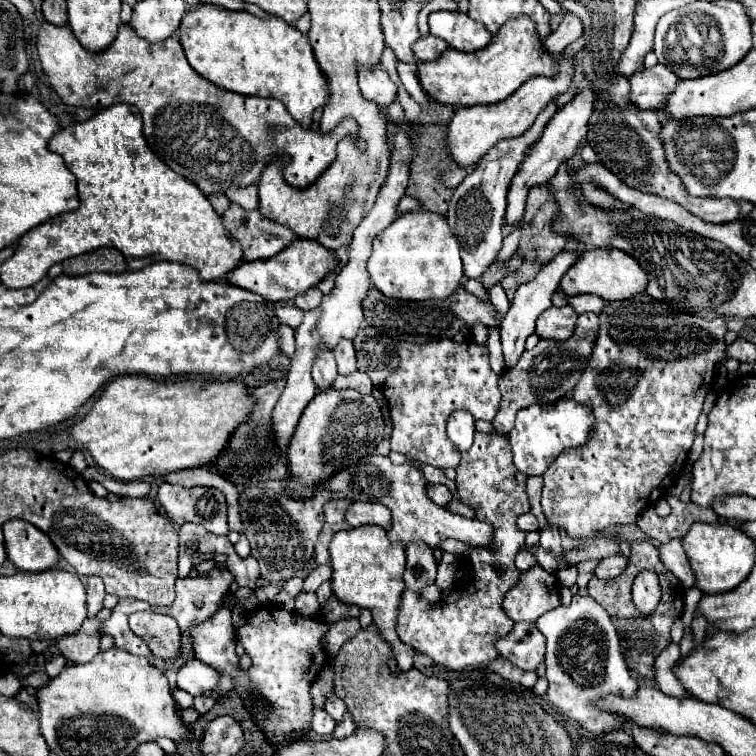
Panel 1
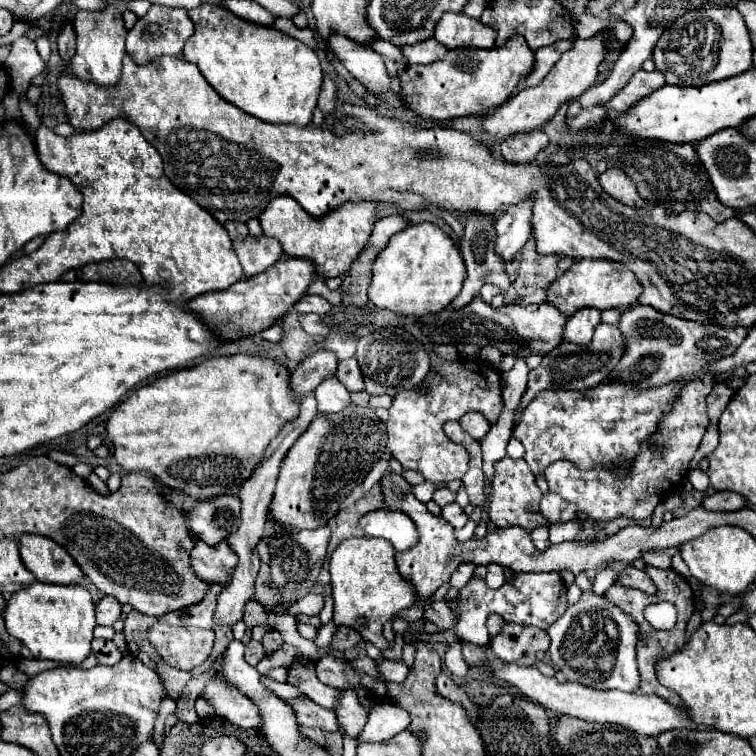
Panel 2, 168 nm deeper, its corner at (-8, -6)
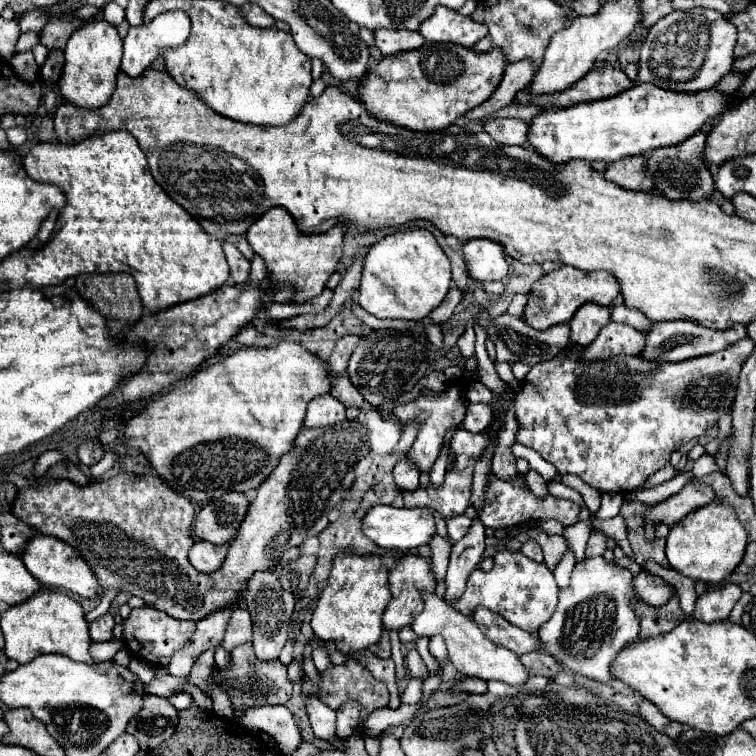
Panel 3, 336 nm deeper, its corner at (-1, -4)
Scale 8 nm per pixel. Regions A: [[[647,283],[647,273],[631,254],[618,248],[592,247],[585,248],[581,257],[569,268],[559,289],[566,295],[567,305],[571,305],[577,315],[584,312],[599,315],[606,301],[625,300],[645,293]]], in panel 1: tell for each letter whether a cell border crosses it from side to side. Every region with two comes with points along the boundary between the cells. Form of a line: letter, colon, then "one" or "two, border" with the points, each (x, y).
A: two, border (566, 296), (579, 293), (594, 293), (604, 302)

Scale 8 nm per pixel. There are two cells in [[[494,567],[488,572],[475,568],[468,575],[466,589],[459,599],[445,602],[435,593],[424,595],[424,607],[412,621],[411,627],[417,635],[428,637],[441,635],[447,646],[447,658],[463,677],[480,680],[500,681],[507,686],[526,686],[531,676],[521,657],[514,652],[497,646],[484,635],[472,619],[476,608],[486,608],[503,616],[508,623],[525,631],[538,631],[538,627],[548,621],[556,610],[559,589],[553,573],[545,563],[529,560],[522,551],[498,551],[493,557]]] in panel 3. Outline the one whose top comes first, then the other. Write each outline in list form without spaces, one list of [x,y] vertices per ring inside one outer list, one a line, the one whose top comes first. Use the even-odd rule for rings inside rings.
[[[498,551],[493,557],[494,567],[488,572],[475,568],[468,575],[466,589],[459,599],[449,603],[450,608],[472,619],[476,608],[486,608],[503,616],[508,623],[525,631],[538,631],[538,627],[548,621],[556,610],[559,589],[553,573],[545,563],[529,560],[522,551]]]
[[[435,593],[424,595],[424,607],[420,614],[417,614],[412,621],[411,627],[417,635],[428,637],[441,635],[444,637],[447,646],[447,658],[451,660],[453,666],[463,677],[480,678],[480,680],[500,681],[507,686],[526,686],[531,676],[521,657],[514,652],[497,646],[484,635],[474,622],[474,619],[456,612],[450,608],[449,603],[445,602]]]

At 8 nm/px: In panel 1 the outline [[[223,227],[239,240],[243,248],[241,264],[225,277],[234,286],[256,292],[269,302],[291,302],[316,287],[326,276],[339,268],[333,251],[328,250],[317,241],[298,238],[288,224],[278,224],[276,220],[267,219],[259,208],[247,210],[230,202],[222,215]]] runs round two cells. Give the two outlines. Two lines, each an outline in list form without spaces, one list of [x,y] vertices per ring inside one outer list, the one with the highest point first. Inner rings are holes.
[[[236,202],[229,203],[222,221],[223,227],[241,243],[244,261],[271,259],[296,238],[288,224],[278,224],[267,219],[259,208],[247,210]]]
[[[296,237],[290,246],[278,252],[278,255],[271,256],[271,259],[241,261],[225,279],[234,286],[258,293],[269,302],[291,302],[295,296],[316,287],[326,276],[339,268],[339,262],[335,260],[333,253],[317,241]]]

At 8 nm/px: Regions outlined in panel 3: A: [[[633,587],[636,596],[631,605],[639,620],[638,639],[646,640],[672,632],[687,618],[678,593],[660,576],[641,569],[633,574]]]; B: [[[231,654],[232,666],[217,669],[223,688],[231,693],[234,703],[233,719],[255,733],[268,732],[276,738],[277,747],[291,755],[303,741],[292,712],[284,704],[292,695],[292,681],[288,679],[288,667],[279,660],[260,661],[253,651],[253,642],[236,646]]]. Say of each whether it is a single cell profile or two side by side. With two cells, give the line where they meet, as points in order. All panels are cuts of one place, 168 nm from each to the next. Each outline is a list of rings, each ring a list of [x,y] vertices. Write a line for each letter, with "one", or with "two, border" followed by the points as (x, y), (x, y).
A: two, border (671, 588), (667, 600), (657, 606), (646, 603), (636, 596)
B: two, border (283, 705), (265, 704), (246, 707), (237, 719)

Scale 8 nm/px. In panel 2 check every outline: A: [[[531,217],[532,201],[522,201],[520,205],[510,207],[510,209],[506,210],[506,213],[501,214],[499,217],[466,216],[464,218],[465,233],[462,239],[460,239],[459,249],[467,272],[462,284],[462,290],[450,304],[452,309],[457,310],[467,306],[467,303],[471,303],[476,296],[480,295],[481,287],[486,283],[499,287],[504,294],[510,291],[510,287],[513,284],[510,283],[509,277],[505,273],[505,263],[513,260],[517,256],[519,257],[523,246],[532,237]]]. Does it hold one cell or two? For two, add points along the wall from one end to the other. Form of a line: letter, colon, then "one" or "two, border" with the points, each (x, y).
A: two, border (496, 217), (493, 225), (495, 234), (492, 244), (493, 250), (505, 262)

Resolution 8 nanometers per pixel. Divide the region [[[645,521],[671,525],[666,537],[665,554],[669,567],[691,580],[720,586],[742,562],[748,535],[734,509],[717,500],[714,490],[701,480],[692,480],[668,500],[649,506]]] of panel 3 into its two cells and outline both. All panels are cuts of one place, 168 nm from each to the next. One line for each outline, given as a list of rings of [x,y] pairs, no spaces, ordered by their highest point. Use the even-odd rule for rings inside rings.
[[[692,480],[684,485],[678,494],[670,496],[668,500],[660,504],[649,506],[645,512],[645,521],[655,523],[655,525],[659,523],[673,525],[716,499],[716,493],[708,484],[701,480]]]
[[[714,500],[673,525],[666,537],[665,554],[669,567],[691,580],[720,586],[742,562],[748,535],[734,509],[725,502]]]

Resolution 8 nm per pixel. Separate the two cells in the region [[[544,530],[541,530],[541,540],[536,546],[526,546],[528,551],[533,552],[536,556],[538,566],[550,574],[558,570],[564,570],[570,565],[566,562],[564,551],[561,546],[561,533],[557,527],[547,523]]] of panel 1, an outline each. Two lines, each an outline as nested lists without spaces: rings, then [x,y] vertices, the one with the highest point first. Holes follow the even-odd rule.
[[[547,523],[547,526],[544,527],[544,530],[541,530],[541,540],[538,545],[543,549],[547,550],[553,556],[556,556],[556,560],[558,561],[558,570],[564,570],[570,565],[566,562],[566,558],[564,557],[564,551],[561,546],[561,533],[557,527],[551,525],[551,523]]]
[[[527,545],[526,549],[535,554],[538,566],[541,566],[544,571],[549,572],[550,574],[556,573],[558,567],[558,561],[556,560],[556,556],[553,556],[552,554],[547,552],[547,550],[540,547],[540,545]]]

